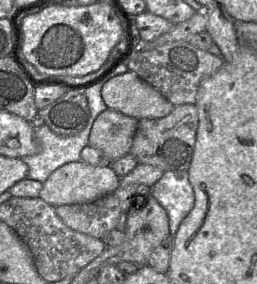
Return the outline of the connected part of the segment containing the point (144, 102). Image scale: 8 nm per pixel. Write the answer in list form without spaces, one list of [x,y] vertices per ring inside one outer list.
[[[132,71],[121,73],[108,80],[102,86],[101,96],[107,109],[116,110],[137,120],[165,117],[174,107],[157,89],[142,80]]]

